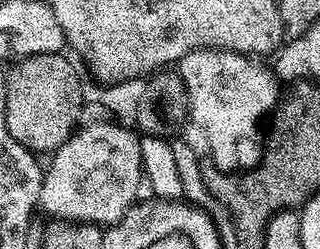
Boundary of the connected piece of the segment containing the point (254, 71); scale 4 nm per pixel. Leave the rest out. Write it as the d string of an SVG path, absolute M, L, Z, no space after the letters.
M200 48L184 54L176 64L176 72L180 76L185 92L184 129L180 138L184 140L202 161L209 161L214 167L228 174L239 174L248 171L260 163L266 150L264 135L260 131L260 123L272 113L279 97L279 82L266 68L258 65L257 56L246 56L243 52L228 51L224 48Z

